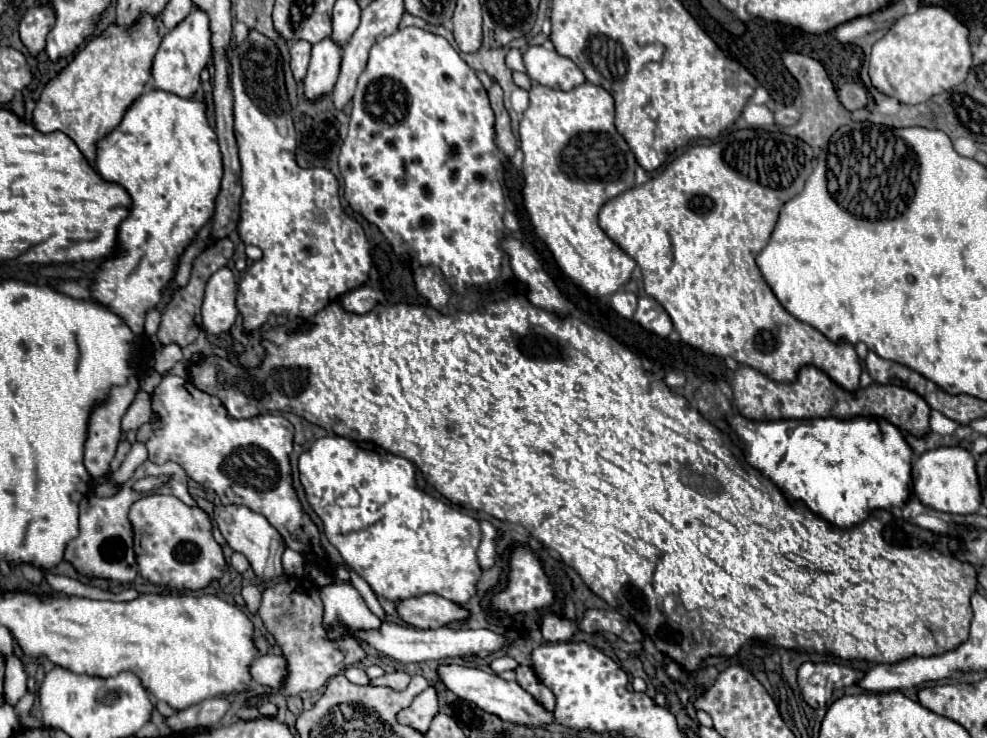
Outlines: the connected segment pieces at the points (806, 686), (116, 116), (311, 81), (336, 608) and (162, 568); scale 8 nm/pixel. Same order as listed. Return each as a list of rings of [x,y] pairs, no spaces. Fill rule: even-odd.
[[[805,661],[797,671],[797,683],[803,699],[811,707],[823,707],[835,689],[855,685],[863,679],[863,671],[839,663],[811,663]]]
[[[141,13],[131,25],[109,25],[97,37],[91,37],[81,51],[53,77],[33,111],[33,125],[41,133],[63,131],[83,151],[93,165],[93,145],[121,121],[125,109],[145,91],[151,77],[151,63],[161,43],[161,17]]]
[[[325,37],[323,41],[315,43],[309,71],[303,79],[305,95],[313,99],[321,97],[321,93],[329,93],[339,77],[339,65],[341,65],[341,47],[331,37]]]
[[[335,581],[319,591],[325,605],[325,625],[337,625],[337,621],[345,621],[355,629],[377,629],[381,625],[381,619],[369,611],[351,583]]]
[[[145,495],[131,507],[129,521],[135,531],[139,573],[151,583],[177,591],[201,591],[211,581],[221,579],[225,569],[223,549],[213,539],[213,523],[201,507],[185,505],[173,495]]]

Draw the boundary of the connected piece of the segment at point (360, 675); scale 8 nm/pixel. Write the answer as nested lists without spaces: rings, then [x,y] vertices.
[[[349,667],[349,669],[345,669],[343,675],[345,675],[353,685],[367,685],[367,683],[369,683],[369,677],[367,677],[365,671],[359,669],[359,667]]]

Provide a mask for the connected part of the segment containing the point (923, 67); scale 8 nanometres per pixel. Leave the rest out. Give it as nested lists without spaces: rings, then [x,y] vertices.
[[[923,5],[913,15],[903,15],[873,45],[869,59],[869,77],[873,85],[899,99],[905,105],[917,105],[933,95],[949,91],[965,81],[971,69],[969,29],[947,9],[939,5]]]

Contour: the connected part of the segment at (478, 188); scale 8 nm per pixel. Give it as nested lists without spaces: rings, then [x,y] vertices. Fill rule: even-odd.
[[[405,27],[397,29],[393,35],[383,37],[377,45],[373,45],[369,53],[367,69],[361,73],[357,81],[357,91],[353,95],[353,111],[349,121],[349,133],[341,145],[339,155],[339,169],[345,181],[345,199],[349,201],[351,209],[355,213],[361,213],[367,221],[375,223],[381,233],[391,243],[397,259],[407,263],[411,269],[419,265],[435,265],[443,271],[449,285],[457,291],[463,291],[469,285],[483,285],[499,277],[501,273],[501,259],[503,253],[497,245],[501,239],[501,233],[505,233],[503,225],[503,213],[505,213],[505,201],[503,201],[503,189],[497,179],[497,169],[501,165],[501,153],[493,141],[493,109],[489,107],[487,91],[477,79],[475,71],[459,57],[459,53],[449,45],[449,41],[441,35],[433,35],[429,31],[423,31],[419,27]]]

